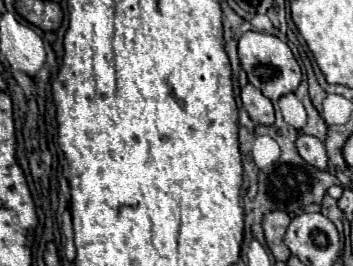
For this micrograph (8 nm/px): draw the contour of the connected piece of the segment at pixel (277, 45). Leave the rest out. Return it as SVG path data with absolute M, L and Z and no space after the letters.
M250 30L238 42L238 56L240 56L240 64L242 64L244 72L248 74L248 82L252 86L260 88L264 92L264 96L270 98L272 102L276 102L284 94L296 92L296 88L302 80L302 72L300 72L300 66L294 58L292 50L278 36Z

